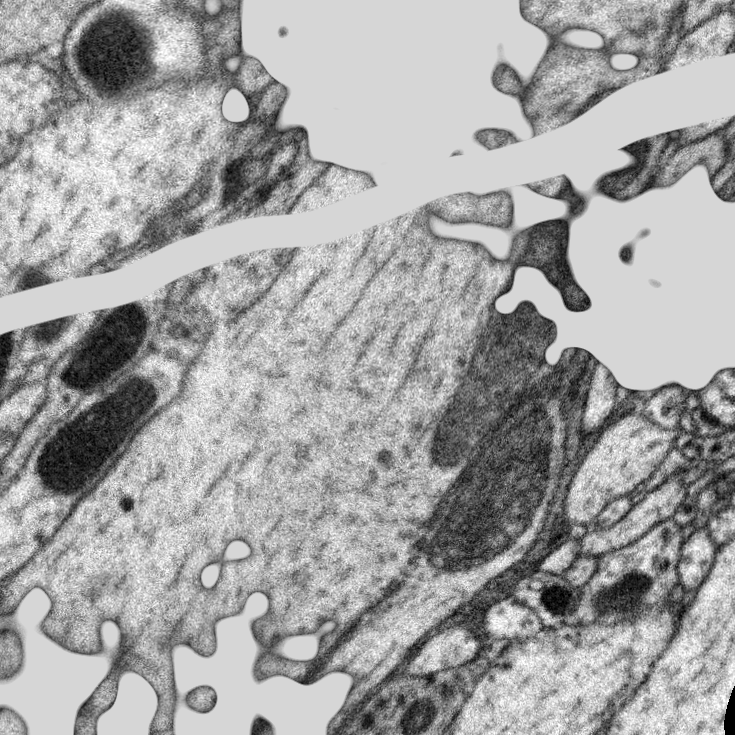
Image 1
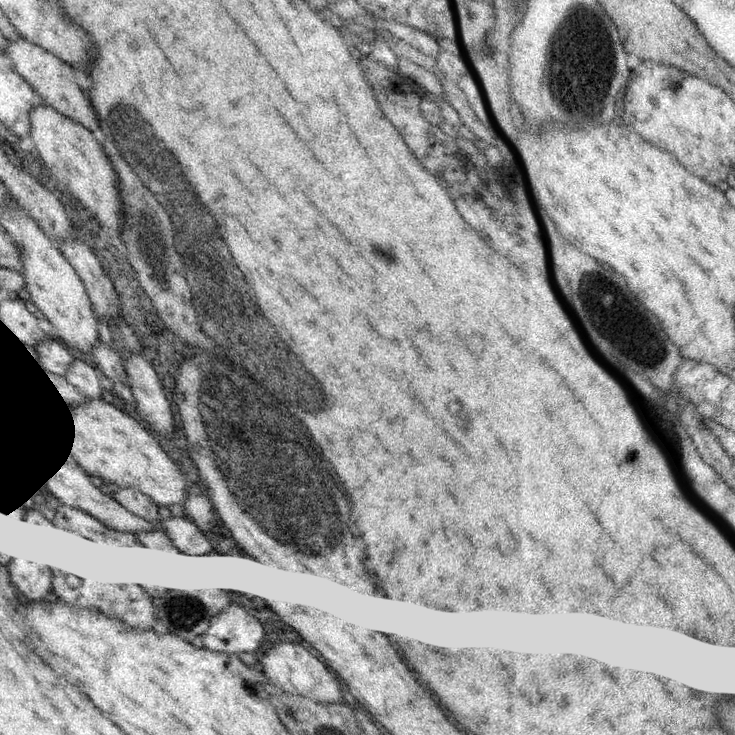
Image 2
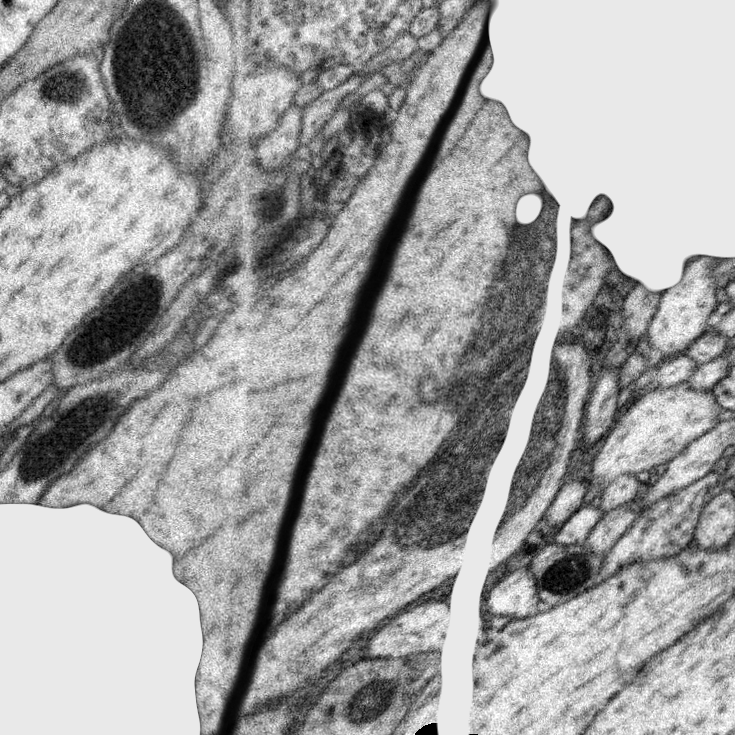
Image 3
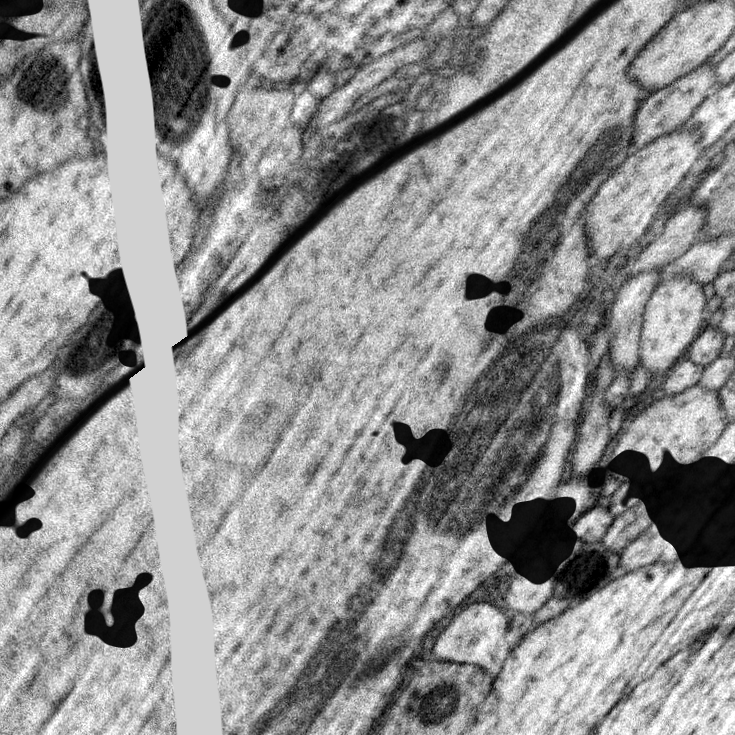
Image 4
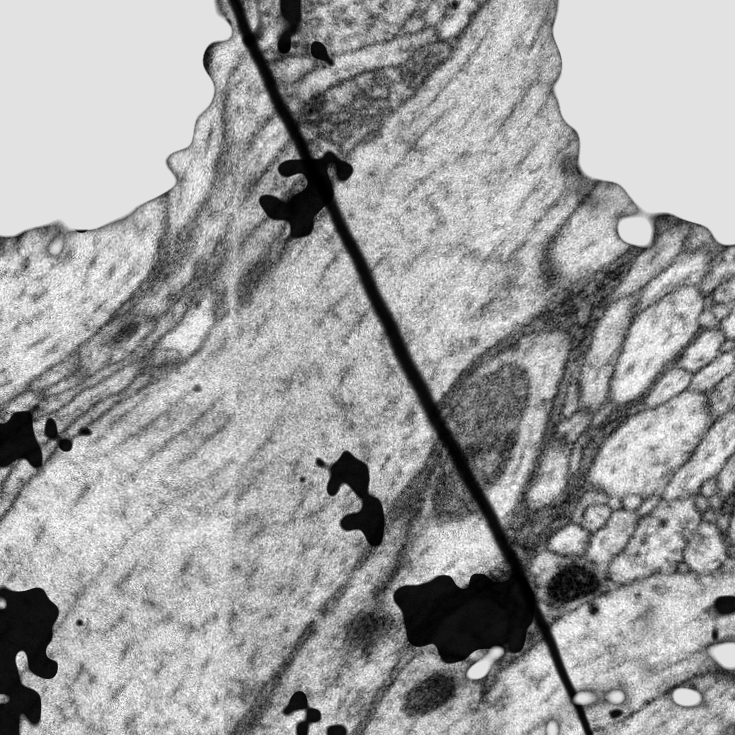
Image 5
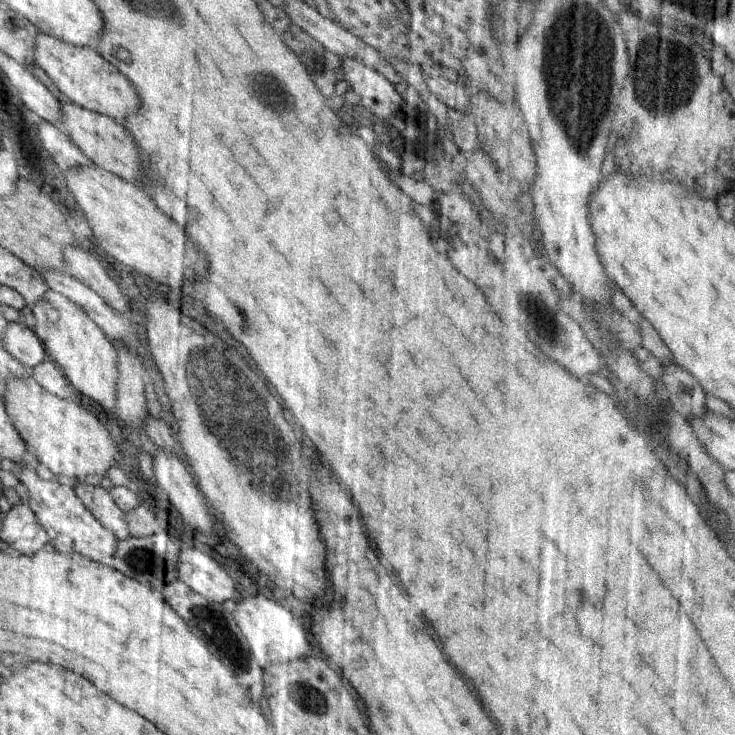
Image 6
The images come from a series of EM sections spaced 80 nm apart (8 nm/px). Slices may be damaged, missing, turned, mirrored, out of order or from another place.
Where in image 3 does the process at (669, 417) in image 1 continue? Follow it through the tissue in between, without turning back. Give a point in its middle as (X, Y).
(710, 374)

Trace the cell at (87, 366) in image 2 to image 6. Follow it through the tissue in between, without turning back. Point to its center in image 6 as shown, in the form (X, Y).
(48, 375)

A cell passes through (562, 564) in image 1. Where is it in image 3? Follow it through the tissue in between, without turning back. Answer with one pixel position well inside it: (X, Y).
(576, 531)

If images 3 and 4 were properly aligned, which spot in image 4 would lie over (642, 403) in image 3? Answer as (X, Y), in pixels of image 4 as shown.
(644, 413)

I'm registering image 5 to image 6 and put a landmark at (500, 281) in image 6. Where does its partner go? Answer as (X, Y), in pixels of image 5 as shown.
(243, 279)

